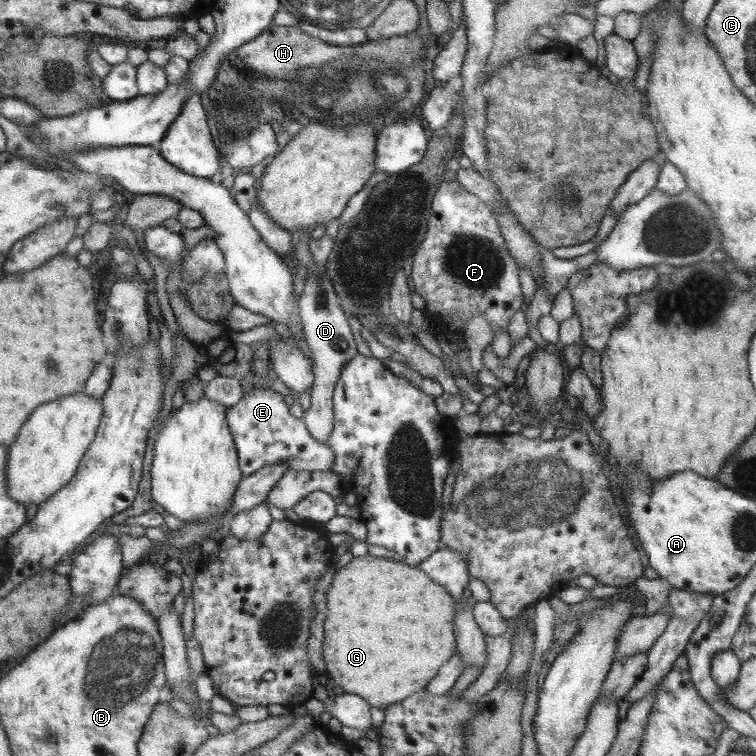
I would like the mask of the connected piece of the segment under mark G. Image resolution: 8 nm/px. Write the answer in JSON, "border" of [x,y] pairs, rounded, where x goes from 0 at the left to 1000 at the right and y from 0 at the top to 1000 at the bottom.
{"border":[[[488,731],[470,735],[455,749],[443,750],[429,787],[425,868],[430,877],[431,903],[476,921],[491,935],[505,938],[537,925],[549,913],[560,910],[578,892],[578,884],[602,864],[599,794],[590,779],[575,772],[557,751]]]}

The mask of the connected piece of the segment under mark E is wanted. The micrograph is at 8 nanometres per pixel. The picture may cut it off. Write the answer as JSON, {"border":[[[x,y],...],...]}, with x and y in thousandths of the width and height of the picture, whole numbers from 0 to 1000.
{"border":[[[343,512],[324,516],[313,534],[300,538],[299,557],[310,581],[321,631],[361,614],[377,614],[380,622],[403,624],[434,623],[442,614],[444,601],[439,593],[417,582],[401,556],[385,550],[372,521],[361,516]]]}

